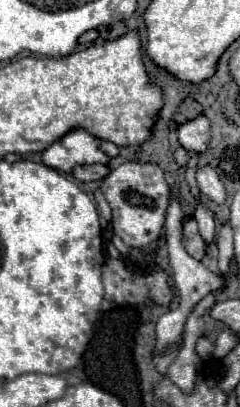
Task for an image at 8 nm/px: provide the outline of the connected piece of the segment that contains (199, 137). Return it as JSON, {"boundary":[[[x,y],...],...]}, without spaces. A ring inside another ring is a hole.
{"boundary":[[[200,114],[198,118],[182,124],[178,130],[178,140],[190,152],[206,152],[210,144],[210,120]]]}

